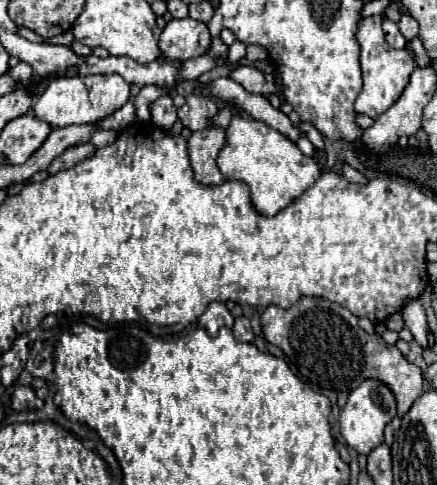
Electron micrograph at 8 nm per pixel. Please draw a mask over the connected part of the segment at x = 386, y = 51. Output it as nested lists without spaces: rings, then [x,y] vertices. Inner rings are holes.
[[[370,16],[370,18],[362,18],[358,24],[358,32],[356,32],[356,40],[360,46],[360,64],[362,64],[362,92],[358,94],[356,100],[360,100],[360,114],[366,114],[370,118],[378,118],[380,114],[384,114],[404,92],[408,78],[414,70],[414,56],[408,50],[394,50],[386,46],[384,40],[384,32],[382,32],[382,24],[380,24],[380,16]]]

